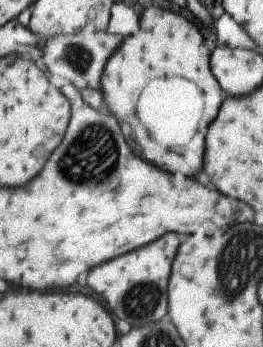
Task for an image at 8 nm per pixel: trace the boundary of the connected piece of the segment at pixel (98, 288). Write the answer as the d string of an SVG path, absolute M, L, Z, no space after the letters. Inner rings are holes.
M166 234L166 238L160 238L142 250L134 250L122 258L116 258L114 262L106 262L100 268L90 270L86 284L118 320L124 320L130 326L158 322L169 309L168 278L172 274L172 262L176 258L178 246L178 234Z

